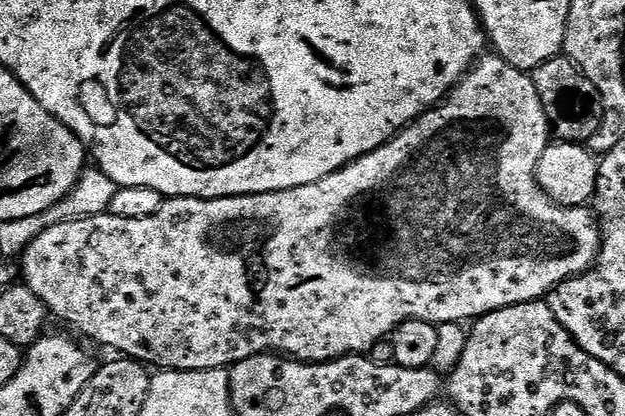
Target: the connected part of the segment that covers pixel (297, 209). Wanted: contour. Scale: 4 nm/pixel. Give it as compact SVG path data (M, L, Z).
M489 52L489 53L486 53L486 54L485 54L485 55L484 55L484 56L482 56L482 57L480 57L480 58L478 58L478 59L477 59L477 61L476 61L476 62L474 62L474 63L473 63L473 65L472 65L472 66L470 66L470 68L469 68L469 71L467 71L467 72L466 72L466 74L465 74L465 75L463 75L463 77L461 77L461 80L460 80L460 82L458 82L458 83L457 83L457 85L456 85L456 86L454 86L454 87L453 87L453 89L452 89L452 90L450 90L450 91L449 91L449 93L448 93L448 95L447 95L447 97L446 97L446 99L445 99L445 101L443 101L443 102L439 102L439 103L437 103L437 105L436 105L436 106L434 106L434 107L433 107L433 109L432 109L432 110L428 110L428 112L427 112L427 113L426 113L426 114L420 114L420 116L418 116L418 117L417 117L417 119L416 119L416 120L415 120L415 121L413 121L413 122L412 122L412 123L411 123L411 125L410 125L410 126L407 126L407 127L405 127L405 129L404 129L404 130L400 130L400 131L399 131L399 132L398 132L398 134L397 134L397 135L396 135L396 136L395 136L395 137L394 137L394 138L393 138L393 139L391 139L391 140L390 140L390 142L388 142L388 143L387 143L387 144L383 144L383 145L382 145L382 146L380 146L380 147L379 147L379 148L375 148L375 152L371 152L371 153L370 153L370 154L365 154L365 155L363 155L363 157L362 157L362 158L360 158L360 159L359 159L359 160L355 160L355 161L354 161L354 162L352 162L352 163L351 163L351 164L347 164L347 165L346 165L346 166L345 166L345 167L344 167L344 168L343 168L343 169L341 169L341 170L336 170L336 171L335 171L335 172L331 172L331 176L323 176L323 180L315 180L315 184L303 184L303 185L302 185L302 186L300 186L300 187L299 187L299 188L291 188L291 189L290 189L290 190L280 190L280 191L279 191L279 192L267 192L267 193L266 193L266 194L244 194L244 195L243 195L243 196L235 196L235 197L234 197L234 198L170 198L170 199L168 199L168 200L165 200L165 201L162 201L162 203L161 203L161 207L160 207L160 208L159 208L159 212L155 212L155 216L147 216L147 217L146 217L146 218L145 218L145 219L125 219L125 218L124 218L124 217L123 217L123 216L117 216L117 215L113 215L113 214L111 214L111 213L110 213L110 212L106 212L106 213L103 213L103 214L96 214L96 215L95 215L95 216L91 216L91 217L90 217L90 218L76 218L76 219L75 219L75 220L71 220L71 221L70 221L70 222L60 222L60 223L59 223L59 224L55 224L55 225L54 225L54 226L48 226L48 228L47 228L47 229L45 229L45 230L44 230L44 231L43 231L43 232L39 232L39 236L35 236L35 240L31 240L31 244L27 244L27 248L26 248L26 249L25 249L25 250L24 250L24 251L23 251L23 252L22 252L22 254L21 254L21 256L20 256L20 259L19 259L19 274L20 274L20 277L21 277L21 278L22 278L22 279L23 279L23 282L24 282L24 285L26 285L26 286L29 286L29 287L30 287L30 288L31 288L31 292L35 292L35 296L39 296L39 300L43 300L43 304L44 304L44 305L45 305L45 306L46 306L46 308L48 308L48 309L49 309L49 312L50 312L50 315L52 315L52 317L53 317L53 318L54 318L54 319L56 319L56 318L58 318L58 320L59 320L59 321L61 321L61 322L66 322L66 324L67 324L67 325L69 325L69 326L74 326L74 328L75 328L75 329L77 329L77 330L78 330L78 332L79 332L79 333L81 333L81 334L86 334L86 336L87 336L87 337L89 337L89 338L90 338L90 340L91 340L91 341L93 341L93 342L98 342L98 344L99 344L99 345L101 345L101 346L110 346L110 348L111 348L111 349L113 349L113 350L117 350L117 351L113 351L113 352L116 352L116 353L117 353L117 354L118 354L118 355L121 355L121 356L124 356L124 357L126 357L126 358L133 358L133 359L135 359L135 360L136 360L136 361L137 361L137 362L144 362L144 363L146 363L146 364L148 364L148 365L149 365L149 366L150 366L150 367L153 367L153 366L157 366L157 367L153 367L153 368L160 368L160 369L161 369L161 370L224 370L224 369L226 369L226 368L232 368L232 367L233 367L233 365L234 365L234 364L235 364L235 363L236 363L236 362L242 362L242 361L243 361L243 360L247 360L247 359L248 359L248 358L250 358L250 357L251 357L251 356L255 356L255 355L256 355L256 354L263 354L263 353L266 353L266 352L276 352L276 353L278 353L278 354L280 354L280 355L282 355L282 356L288 356L288 357L291 357L291 358L296 358L296 359L297 359L297 361L298 361L298 362L330 362L330 361L331 361L331 360L335 360L335 359L336 359L336 358L342 358L342 357L343 357L343 356L347 356L347 355L348 355L348 354L363 354L363 355L368 355L368 354L369 354L369 353L370 353L370 351L369 351L369 349L371 349L371 348L372 348L372 346L373 346L373 345L375 345L375 344L376 344L376 342L381 342L381 341L383 341L383 340L384 340L384 338L385 338L385 341L386 341L386 339L388 339L388 338L389 338L389 337L390 337L390 335L392 335L392 333L393 333L393 331L394 331L394 330L396 330L396 329L397 329L397 326L398 326L398 325L399 325L399 324L403 324L403 323L404 323L404 322L406 322L406 321L407 321L407 320L423 320L423 321L424 321L424 322L432 322L432 323L434 323L434 324L440 324L440 323L442 323L442 322L459 322L459 323L462 323L462 324L465 324L465 323L468 323L468 322L469 322L469 321L470 321L470 320L476 320L476 319L479 319L479 318L482 318L482 316L483 316L483 315L485 315L485 314L490 314L490 313L491 313L491 312L495 312L495 311L496 311L496 310L498 310L498 309L499 309L499 308L507 308L507 307L508 307L508 306L514 306L514 305L515 305L515 304L523 304L523 303L524 303L524 302L536 302L536 301L538 301L538 300L541 300L541 299L544 299L544 298L545 298L545 297L546 297L546 295L548 295L548 293L549 293L549 291L550 291L550 290L553 290L553 289L555 289L555 287L556 287L556 286L557 286L557 285L559 285L559 283L560 283L560 282L562 282L562 281L563 281L563 280L567 280L567 279L568 279L568 278L571 278L571 277L573 277L573 275L575 275L575 274L582 274L582 273L583 273L583 272L587 272L587 271L588 271L588 270L592 270L592 269L593 269L593 267L594 267L594 265L595 265L595 263L596 263L596 260L597 260L597 254L598 254L598 253L599 253L599 252L600 252L600 251L601 251L601 228L600 228L600 225L599 225L599 223L598 223L598 221L597 221L597 219L596 219L596 217L595 217L595 214L594 214L594 211L593 211L593 210L592 210L592 209L589 209L589 208L586 208L586 207L585 207L585 206L561 206L561 205L560 205L560 204L558 204L558 202L552 202L552 200L551 200L551 199L550 199L550 198L549 198L549 197L548 197L548 196L546 196L546 195L545 195L545 193L544 193L544 192L542 192L542 190L541 190L541 185L539 185L539 183L538 183L538 182L537 182L537 169L538 169L538 168L539 168L539 156L543 156L543 152L544 152L544 151L545 151L545 149L546 149L546 148L547 148L547 147L548 147L548 146L549 146L549 145L550 145L550 144L551 144L551 131L550 131L550 128L549 128L549 121L548 121L548 120L547 120L547 116L546 116L546 115L545 115L545 113L544 113L544 112L543 112L543 104L542 104L542 103L541 103L541 101L540 101L540 100L539 100L539 92L535 92L535 84L534 84L534 83L533 83L533 80L532 80L532 77L530 77L530 75L529 75L529 74L528 74L528 73L526 73L526 71L523 71L523 70L520 70L520 69L519 69L519 68L515 68L515 67L514 67L514 66L512 66L512 65L511 65L511 64L507 64L507 60L503 60L503 59L502 59L502 58L498 58L498 57L497 57L497 55L496 55L496 53L493 53L493 52Z

